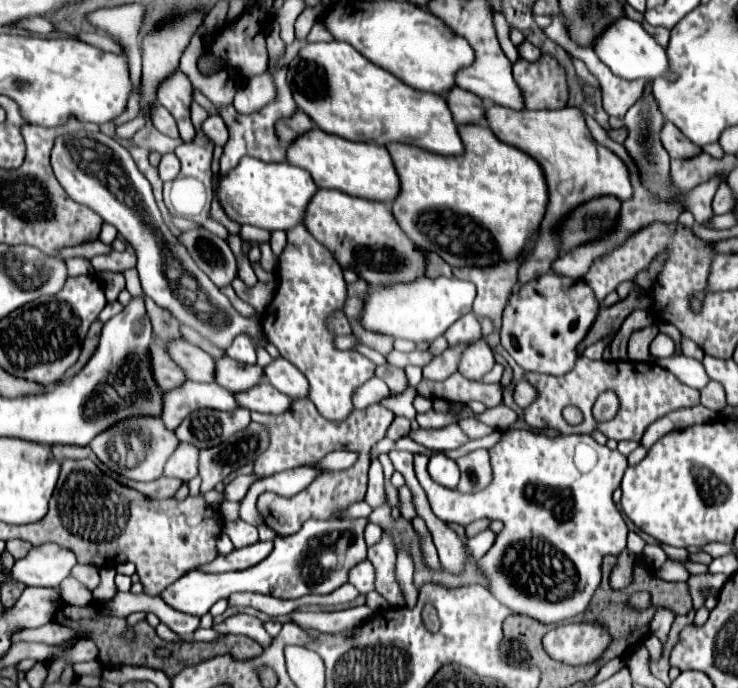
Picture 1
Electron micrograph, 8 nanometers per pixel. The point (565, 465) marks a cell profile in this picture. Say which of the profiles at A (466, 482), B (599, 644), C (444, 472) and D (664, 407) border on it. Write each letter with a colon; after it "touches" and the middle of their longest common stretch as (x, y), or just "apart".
A: touches (489, 483)
B: touches (562, 622)
C: touches (434, 480)
D: touches (575, 433)

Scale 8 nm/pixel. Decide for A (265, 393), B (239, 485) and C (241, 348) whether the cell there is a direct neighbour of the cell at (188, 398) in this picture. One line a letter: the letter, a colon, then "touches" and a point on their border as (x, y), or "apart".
A: touches (236, 400)
B: apart
C: apart

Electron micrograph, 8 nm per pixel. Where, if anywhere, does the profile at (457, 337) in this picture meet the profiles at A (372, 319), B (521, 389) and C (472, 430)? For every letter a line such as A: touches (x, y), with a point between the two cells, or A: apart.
A: touches (456, 320)
B: apart
C: apart

